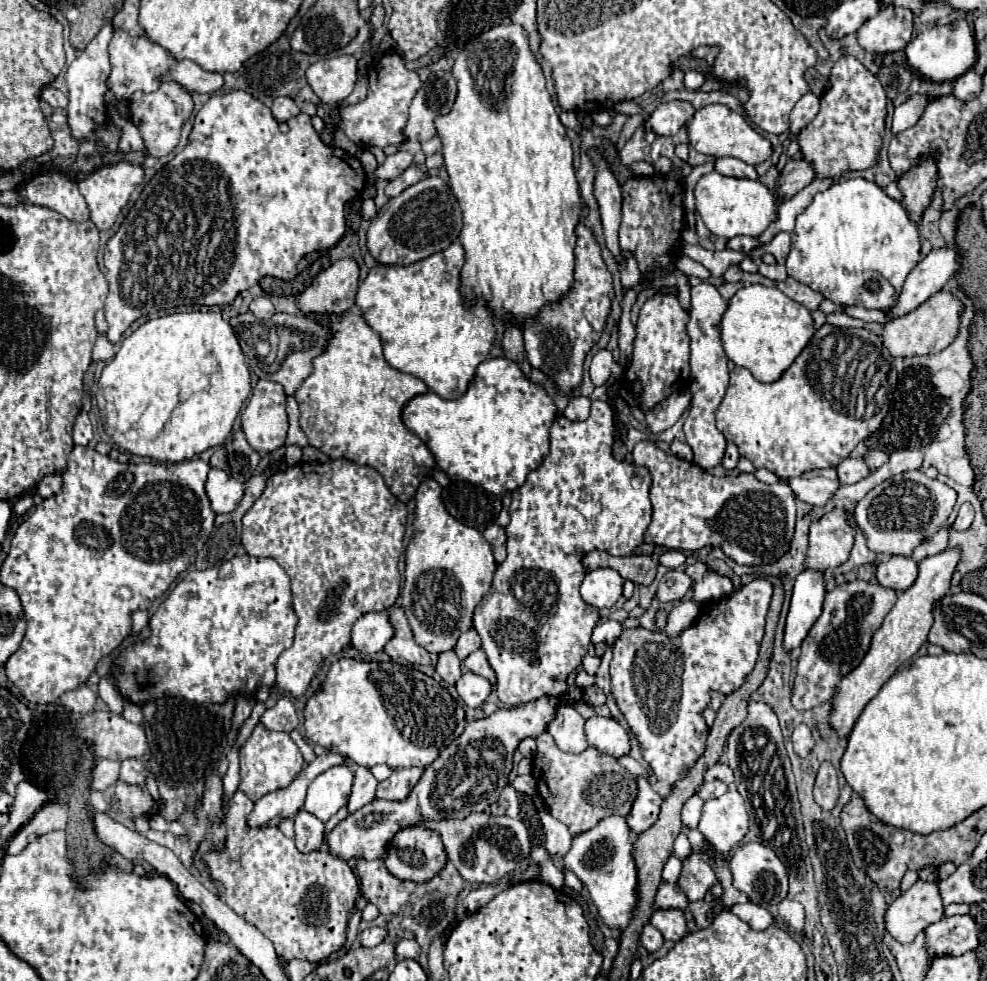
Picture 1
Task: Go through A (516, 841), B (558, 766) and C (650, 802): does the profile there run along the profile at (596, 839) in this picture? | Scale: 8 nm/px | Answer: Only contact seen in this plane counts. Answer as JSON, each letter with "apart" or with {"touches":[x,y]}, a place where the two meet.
{"A":"apart","B":{"touches":[597,823]},"C":{"touches":[629,828]}}

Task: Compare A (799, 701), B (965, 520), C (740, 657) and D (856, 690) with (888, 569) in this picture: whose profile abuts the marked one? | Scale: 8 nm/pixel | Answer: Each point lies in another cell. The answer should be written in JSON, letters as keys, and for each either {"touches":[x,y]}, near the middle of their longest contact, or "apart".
{"A":{"touches":[885,587]},"B":"apart","C":"apart","D":{"touches":[913,582]}}

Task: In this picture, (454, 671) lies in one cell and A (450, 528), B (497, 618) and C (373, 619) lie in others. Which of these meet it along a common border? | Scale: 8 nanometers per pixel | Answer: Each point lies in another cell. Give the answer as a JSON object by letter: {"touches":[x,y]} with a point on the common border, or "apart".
{"A":{"touches":[445,650]},"B":"apart","C":"apart"}

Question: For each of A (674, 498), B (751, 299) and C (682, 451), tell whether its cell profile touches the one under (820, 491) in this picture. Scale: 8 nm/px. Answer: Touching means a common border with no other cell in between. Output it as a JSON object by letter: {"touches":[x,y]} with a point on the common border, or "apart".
{"A":{"touches":[791,489]},"B":"apart","C":"apart"}

